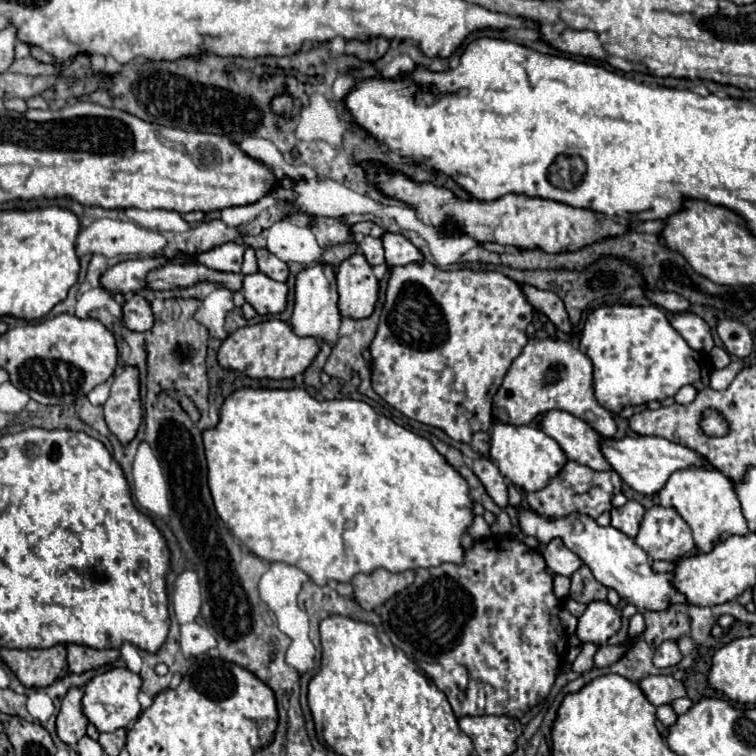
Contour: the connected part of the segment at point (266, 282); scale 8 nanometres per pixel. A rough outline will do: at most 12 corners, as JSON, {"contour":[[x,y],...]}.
{"contour":[[263,272],[245,276],[243,296],[257,314],[279,314],[289,286]]}

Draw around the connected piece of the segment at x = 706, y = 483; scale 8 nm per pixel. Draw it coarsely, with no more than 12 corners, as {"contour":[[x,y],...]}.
{"contour":[[675,472],[659,492],[689,524],[699,552],[749,534],[731,480]]}

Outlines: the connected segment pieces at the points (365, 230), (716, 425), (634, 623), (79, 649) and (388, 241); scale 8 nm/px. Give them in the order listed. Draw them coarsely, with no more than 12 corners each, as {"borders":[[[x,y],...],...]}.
{"borders":[[[373,222],[351,226],[353,236],[371,234],[381,238],[383,230]],[[707,410],[703,430],[711,436],[723,436],[727,422],[717,412]],[[637,612],[629,620],[629,636],[643,634],[645,622],[643,614]],[[69,644],[67,668],[73,674],[101,668],[119,650],[93,650]],[[387,232],[383,240],[389,268],[423,262],[405,236]]]}

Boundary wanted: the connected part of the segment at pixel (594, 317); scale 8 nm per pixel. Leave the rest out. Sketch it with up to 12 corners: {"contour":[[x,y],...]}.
{"contour":[[599,306],[579,350],[611,414],[709,386],[655,306]]}

